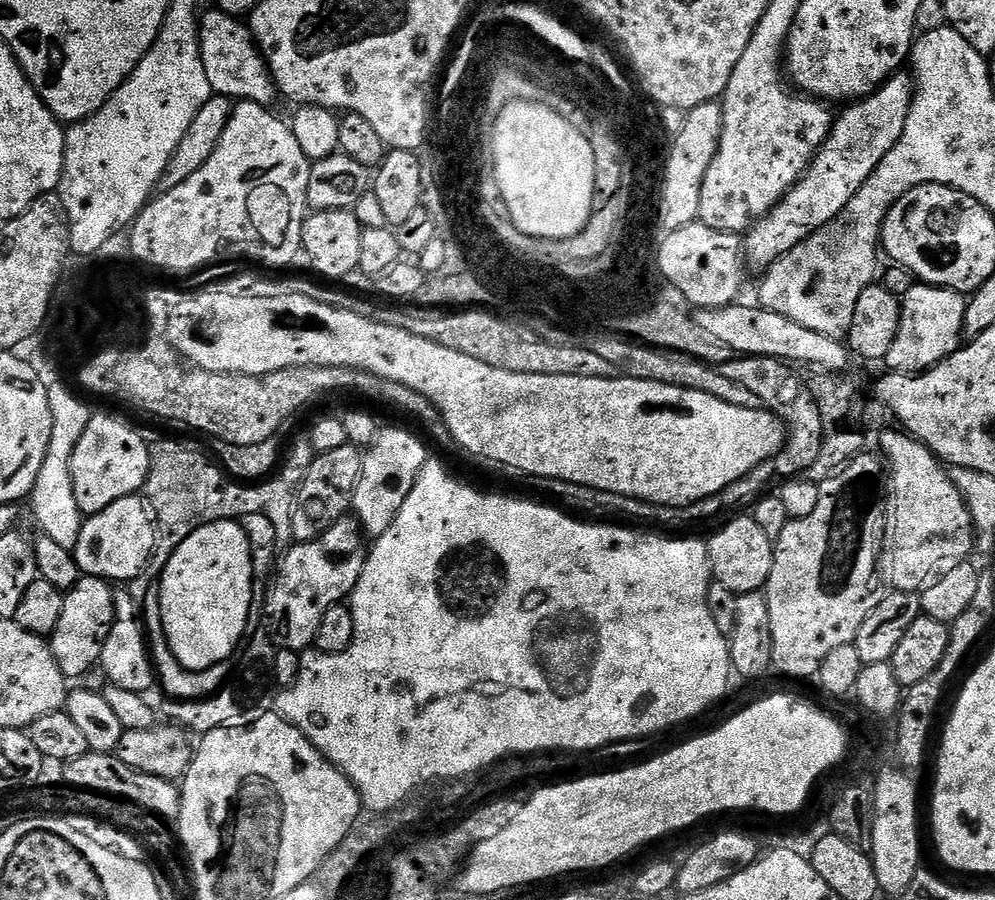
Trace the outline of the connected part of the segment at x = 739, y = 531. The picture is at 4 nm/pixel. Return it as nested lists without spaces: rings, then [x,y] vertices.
[[[751,515],[730,521],[725,528],[707,537],[706,543],[708,566],[712,569],[712,580],[715,583],[726,586],[726,590],[735,592],[737,596],[761,591],[768,583],[770,570],[774,566],[774,542]]]

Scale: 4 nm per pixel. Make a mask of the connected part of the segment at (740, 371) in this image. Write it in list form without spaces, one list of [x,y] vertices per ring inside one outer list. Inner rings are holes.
[[[737,355],[721,363],[719,369],[723,377],[730,378],[730,382],[738,382],[738,386],[746,386],[746,390],[750,390],[750,394],[754,394],[754,398],[758,398],[761,405],[775,412],[790,429],[790,439],[776,456],[774,467],[781,481],[800,478],[805,470],[818,461],[818,454],[823,444],[821,433],[817,431],[820,427],[819,412],[815,401],[806,391],[801,377],[796,377],[791,372],[793,369],[785,361],[765,356]]]

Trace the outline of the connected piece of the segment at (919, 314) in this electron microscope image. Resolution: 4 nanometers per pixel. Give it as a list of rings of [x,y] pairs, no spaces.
[[[913,283],[911,290],[902,297],[900,325],[894,346],[890,346],[887,367],[894,372],[919,374],[953,356],[964,336],[965,303],[961,293],[934,288],[931,284]]]

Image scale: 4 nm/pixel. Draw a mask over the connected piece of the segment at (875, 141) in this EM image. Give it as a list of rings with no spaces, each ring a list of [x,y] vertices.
[[[904,75],[888,77],[877,92],[845,107],[848,109],[835,117],[828,141],[816,153],[811,167],[799,183],[766,216],[756,221],[743,237],[742,248],[751,267],[753,264],[759,270],[767,270],[778,258],[794,250],[794,246],[828,225],[839,212],[843,212],[850,198],[862,190],[878,162],[894,150],[898,138],[902,138],[902,130],[906,130],[914,91],[913,77]]]

